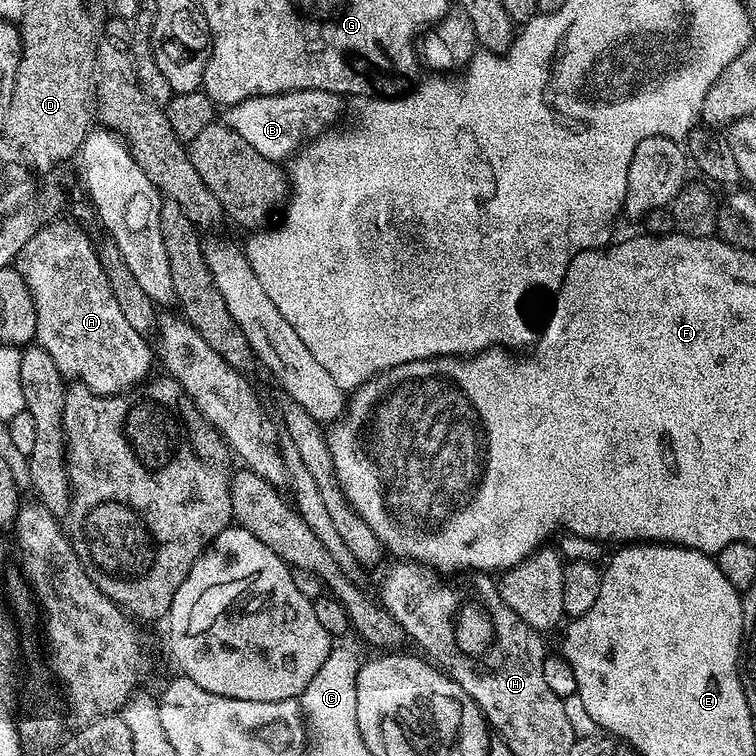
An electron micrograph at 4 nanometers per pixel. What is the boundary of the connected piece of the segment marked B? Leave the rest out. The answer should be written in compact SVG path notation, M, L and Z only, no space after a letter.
M294 90L279 92L273 96L255 96L246 98L237 104L229 104L223 109L222 122L230 130L242 134L262 158L277 162L287 161L297 155L304 132L309 138L331 129L340 116L341 97L326 90Z

